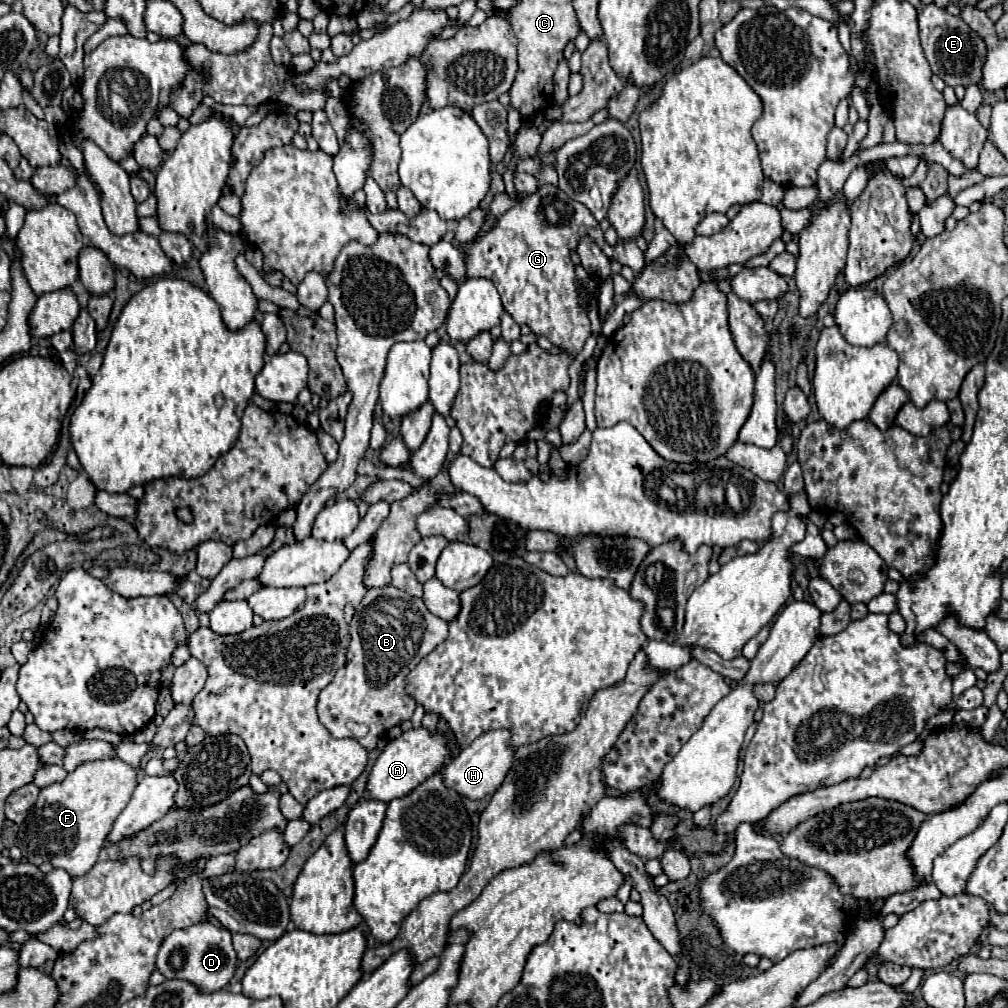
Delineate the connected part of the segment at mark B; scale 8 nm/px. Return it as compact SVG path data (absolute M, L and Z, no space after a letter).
M393 586L371 588L355 608L353 620L349 624L351 644L347 648L347 664L341 670L337 670L333 682L319 694L319 722L331 732L333 738L354 737L367 752L375 750L377 740L383 732L387 732L393 726L399 726L403 720L409 720L413 716L417 702L405 692L407 674L417 666L417 662L423 656L427 656L439 642L447 638L447 628L447 622L431 614L421 598L409 596L407 592L401 592Z

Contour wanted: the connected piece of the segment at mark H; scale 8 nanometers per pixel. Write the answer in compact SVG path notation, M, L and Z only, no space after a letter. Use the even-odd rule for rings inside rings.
M491 730L475 738L467 748L459 752L457 758L453 758L441 772L445 784L453 790L457 790L461 796L469 796L473 800L481 800L485 796L491 796L501 786L501 780L505 780L505 772L509 772L509 764L513 764L513 746L509 744L511 732Z

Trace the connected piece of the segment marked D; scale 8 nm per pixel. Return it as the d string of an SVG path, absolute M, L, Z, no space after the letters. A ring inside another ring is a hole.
M211 922L173 930L163 940L159 954L157 954L157 968L165 978L187 980L187 982L199 986L203 992L221 990L233 978L235 964L237 964L237 954L231 944L231 932L227 928L219 928Z

